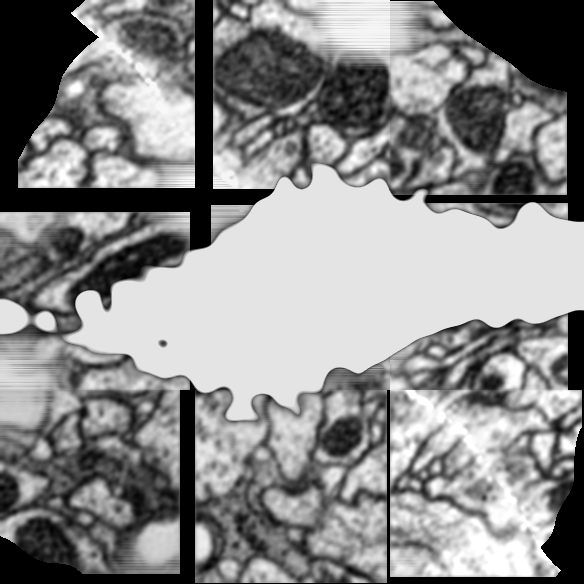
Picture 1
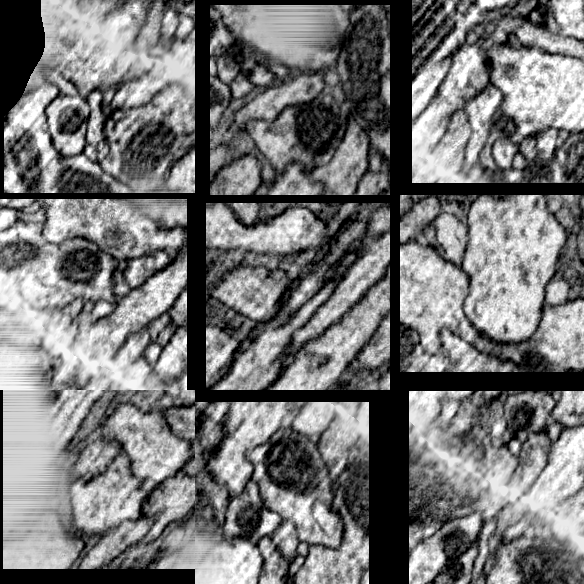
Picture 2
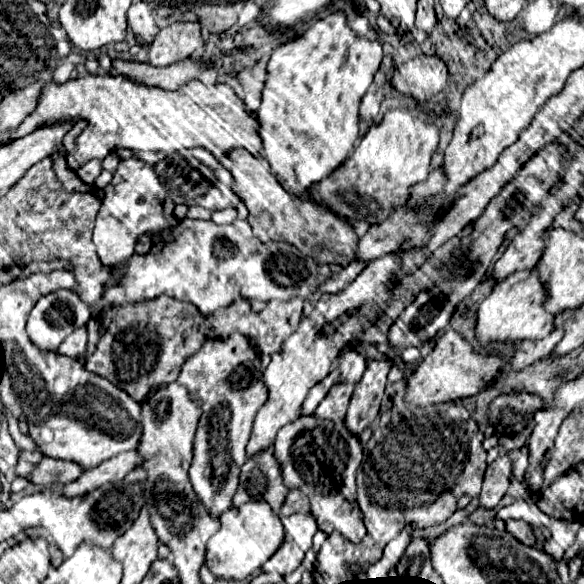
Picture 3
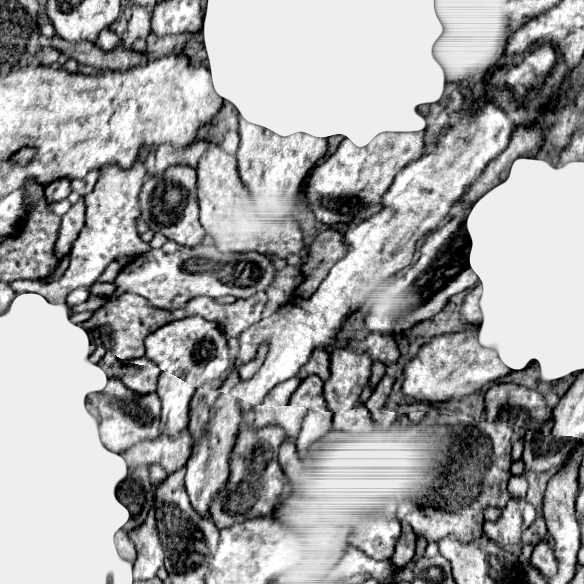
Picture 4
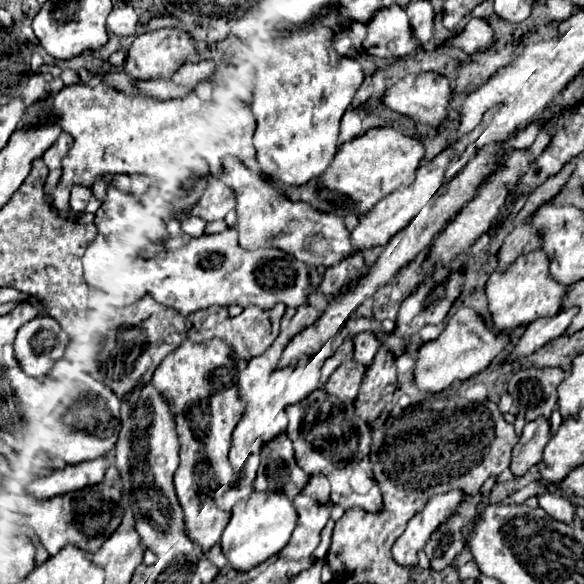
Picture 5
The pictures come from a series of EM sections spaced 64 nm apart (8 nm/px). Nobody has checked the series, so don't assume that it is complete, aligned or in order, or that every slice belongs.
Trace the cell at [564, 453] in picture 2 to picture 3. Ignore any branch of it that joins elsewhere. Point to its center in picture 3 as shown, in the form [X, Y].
[582, 433]

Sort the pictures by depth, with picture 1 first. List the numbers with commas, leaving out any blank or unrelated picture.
1, 4, 3, 5, 2

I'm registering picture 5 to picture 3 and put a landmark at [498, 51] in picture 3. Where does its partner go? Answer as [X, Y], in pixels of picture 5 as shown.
[506, 56]

